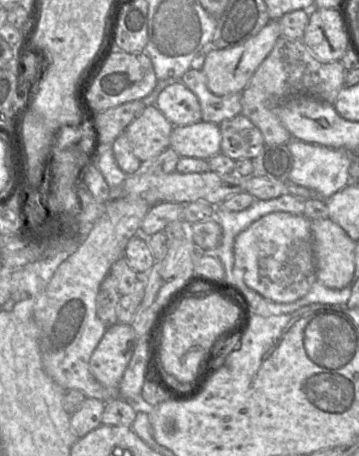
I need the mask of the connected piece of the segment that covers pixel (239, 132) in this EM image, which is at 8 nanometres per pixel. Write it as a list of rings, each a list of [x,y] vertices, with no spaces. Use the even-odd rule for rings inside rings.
[[[238,114],[219,124],[221,152],[233,160],[254,159],[265,147],[264,137],[246,116]]]

